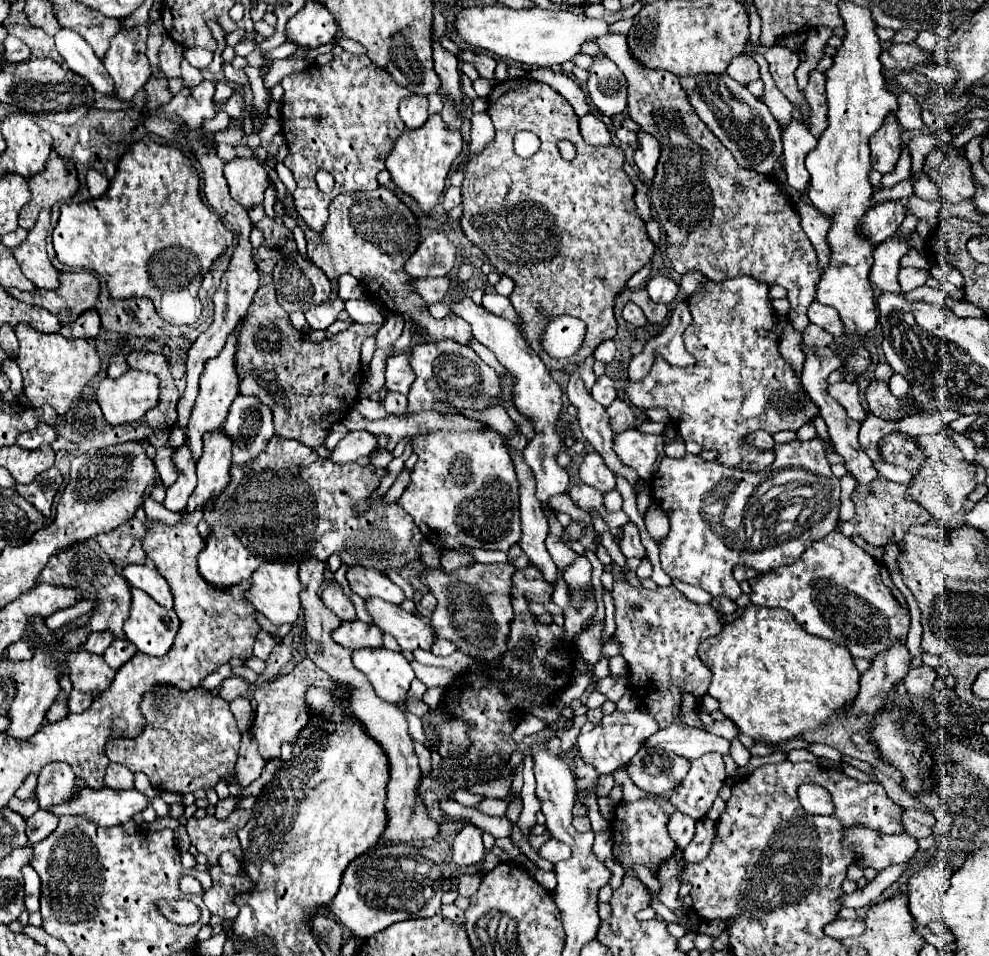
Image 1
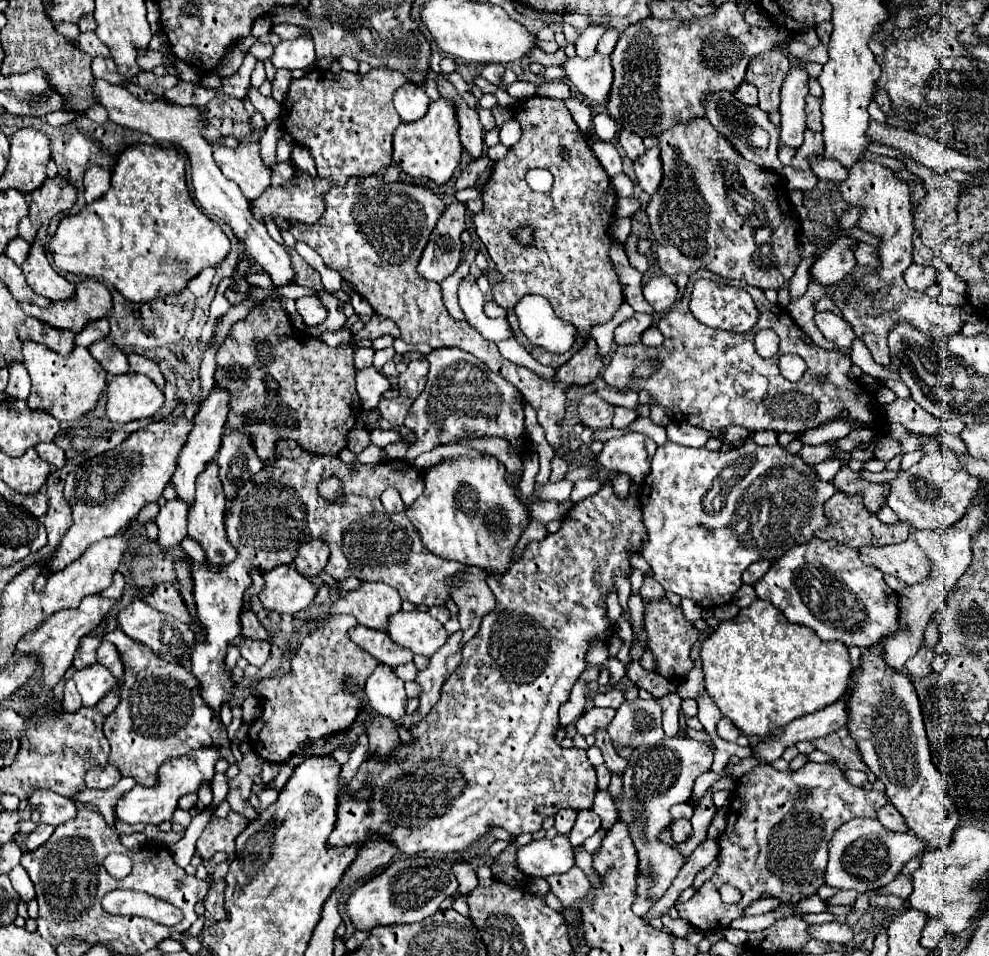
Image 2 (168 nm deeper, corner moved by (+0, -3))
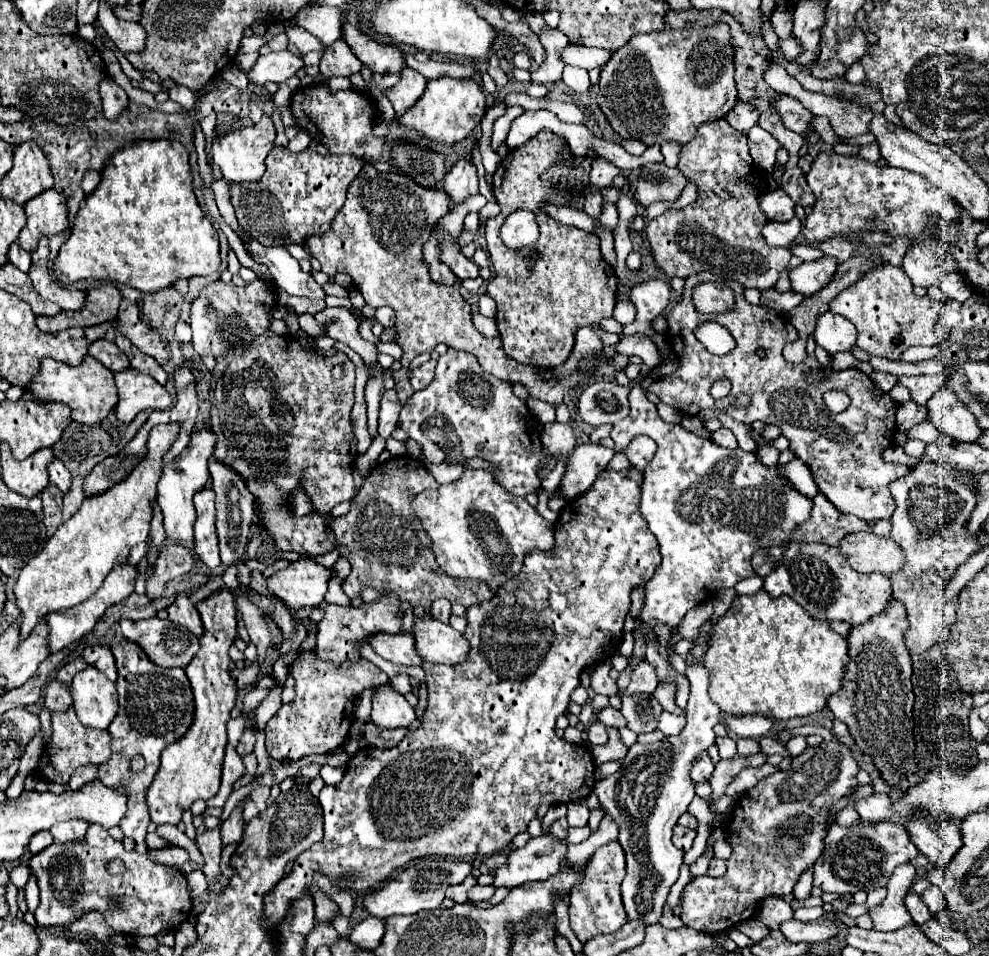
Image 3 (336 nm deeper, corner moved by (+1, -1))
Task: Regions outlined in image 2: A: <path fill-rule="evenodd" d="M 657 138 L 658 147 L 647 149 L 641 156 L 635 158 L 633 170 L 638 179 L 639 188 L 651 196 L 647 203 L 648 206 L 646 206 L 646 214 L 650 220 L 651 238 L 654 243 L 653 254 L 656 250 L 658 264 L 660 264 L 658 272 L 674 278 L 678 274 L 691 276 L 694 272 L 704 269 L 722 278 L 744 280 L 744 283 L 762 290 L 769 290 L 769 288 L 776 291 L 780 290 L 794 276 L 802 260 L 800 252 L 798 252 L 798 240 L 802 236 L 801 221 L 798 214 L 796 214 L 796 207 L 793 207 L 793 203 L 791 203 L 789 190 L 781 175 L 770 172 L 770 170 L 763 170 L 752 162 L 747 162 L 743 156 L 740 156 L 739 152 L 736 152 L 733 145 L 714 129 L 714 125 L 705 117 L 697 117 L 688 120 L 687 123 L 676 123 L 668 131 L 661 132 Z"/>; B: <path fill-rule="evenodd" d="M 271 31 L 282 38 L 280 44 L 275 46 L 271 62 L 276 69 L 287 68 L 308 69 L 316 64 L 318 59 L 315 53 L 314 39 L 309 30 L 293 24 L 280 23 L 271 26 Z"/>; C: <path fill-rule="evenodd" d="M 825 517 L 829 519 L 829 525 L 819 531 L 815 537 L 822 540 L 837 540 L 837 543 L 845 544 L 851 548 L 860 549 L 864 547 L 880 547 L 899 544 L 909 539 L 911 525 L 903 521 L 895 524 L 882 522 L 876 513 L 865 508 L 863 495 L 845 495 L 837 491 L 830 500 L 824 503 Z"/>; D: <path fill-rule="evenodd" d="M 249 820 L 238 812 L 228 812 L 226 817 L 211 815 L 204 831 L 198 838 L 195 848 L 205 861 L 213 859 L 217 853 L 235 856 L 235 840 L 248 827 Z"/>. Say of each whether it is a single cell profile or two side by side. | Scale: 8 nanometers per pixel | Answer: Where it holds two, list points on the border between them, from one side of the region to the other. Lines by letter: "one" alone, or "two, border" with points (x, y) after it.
A: two, border (658, 146), (662, 164), (662, 175), (658, 187), (650, 195)
B: two, border (309, 34), (300, 34), (292, 39), (282, 40)
C: one
D: one

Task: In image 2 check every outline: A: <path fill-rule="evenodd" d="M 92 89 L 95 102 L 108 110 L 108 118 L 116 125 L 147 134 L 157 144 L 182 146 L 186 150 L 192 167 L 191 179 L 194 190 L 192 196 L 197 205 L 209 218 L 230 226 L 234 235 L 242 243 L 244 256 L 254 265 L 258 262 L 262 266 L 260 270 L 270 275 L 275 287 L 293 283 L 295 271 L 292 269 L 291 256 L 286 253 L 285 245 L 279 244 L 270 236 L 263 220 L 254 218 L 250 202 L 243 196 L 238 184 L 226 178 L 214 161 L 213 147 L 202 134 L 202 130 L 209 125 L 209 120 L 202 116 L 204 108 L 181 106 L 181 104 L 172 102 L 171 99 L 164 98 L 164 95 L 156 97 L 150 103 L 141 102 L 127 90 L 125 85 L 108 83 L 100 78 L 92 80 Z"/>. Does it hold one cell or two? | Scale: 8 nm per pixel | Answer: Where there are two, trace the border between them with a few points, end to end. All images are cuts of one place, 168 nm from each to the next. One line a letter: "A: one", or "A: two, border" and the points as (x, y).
A: one

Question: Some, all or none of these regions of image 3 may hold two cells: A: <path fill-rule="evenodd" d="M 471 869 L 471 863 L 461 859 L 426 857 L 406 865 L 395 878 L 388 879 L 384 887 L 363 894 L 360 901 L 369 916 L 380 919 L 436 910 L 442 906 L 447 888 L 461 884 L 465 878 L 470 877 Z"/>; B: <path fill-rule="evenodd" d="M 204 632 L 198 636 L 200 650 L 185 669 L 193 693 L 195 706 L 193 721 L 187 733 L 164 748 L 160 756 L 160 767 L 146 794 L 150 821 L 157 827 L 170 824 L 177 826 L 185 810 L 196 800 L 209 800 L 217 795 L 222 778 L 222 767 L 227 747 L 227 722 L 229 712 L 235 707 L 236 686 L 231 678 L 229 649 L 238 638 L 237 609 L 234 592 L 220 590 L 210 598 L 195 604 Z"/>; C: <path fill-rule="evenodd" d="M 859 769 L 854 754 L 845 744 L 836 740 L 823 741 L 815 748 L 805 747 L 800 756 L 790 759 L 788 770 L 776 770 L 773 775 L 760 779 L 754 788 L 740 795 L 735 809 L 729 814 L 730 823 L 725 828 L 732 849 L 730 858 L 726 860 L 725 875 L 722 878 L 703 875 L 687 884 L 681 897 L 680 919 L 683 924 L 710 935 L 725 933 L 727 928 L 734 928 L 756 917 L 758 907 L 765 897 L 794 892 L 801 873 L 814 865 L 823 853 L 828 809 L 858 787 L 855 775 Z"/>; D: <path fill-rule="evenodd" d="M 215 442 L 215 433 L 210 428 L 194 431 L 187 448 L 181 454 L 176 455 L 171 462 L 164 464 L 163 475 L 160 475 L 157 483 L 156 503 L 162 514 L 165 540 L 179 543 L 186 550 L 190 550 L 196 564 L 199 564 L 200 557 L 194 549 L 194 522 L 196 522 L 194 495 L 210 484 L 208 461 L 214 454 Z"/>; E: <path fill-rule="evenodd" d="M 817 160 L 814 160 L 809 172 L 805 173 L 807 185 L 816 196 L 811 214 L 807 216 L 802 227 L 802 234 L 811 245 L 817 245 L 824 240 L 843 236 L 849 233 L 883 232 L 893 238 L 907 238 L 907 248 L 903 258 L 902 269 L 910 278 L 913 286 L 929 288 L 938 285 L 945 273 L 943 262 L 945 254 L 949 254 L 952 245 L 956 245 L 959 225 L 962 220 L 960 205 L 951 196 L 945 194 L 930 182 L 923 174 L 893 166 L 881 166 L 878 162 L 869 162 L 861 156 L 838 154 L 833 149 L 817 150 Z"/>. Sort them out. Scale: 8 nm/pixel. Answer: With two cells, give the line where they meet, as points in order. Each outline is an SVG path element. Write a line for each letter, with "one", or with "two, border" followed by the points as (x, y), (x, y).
A: one
B: one
C: one
D: one
E: one

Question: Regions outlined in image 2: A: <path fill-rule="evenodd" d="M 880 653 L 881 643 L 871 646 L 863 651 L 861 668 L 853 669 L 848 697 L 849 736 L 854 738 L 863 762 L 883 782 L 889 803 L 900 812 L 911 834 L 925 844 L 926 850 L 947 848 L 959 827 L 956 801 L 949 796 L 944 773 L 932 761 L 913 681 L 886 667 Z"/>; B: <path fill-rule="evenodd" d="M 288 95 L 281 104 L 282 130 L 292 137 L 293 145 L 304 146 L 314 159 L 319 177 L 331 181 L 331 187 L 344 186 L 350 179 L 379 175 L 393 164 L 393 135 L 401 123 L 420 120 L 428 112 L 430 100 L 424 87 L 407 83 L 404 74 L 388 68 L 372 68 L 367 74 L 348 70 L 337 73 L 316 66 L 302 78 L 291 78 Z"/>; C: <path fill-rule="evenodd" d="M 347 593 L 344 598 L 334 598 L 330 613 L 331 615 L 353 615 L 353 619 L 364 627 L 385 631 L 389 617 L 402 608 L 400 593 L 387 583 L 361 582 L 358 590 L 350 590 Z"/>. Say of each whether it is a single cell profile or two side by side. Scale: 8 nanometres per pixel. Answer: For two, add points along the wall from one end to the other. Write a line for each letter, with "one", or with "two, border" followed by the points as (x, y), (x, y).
A: one
B: two, border (407, 83), (401, 86), (392, 97), (393, 107), (402, 122)
C: one

